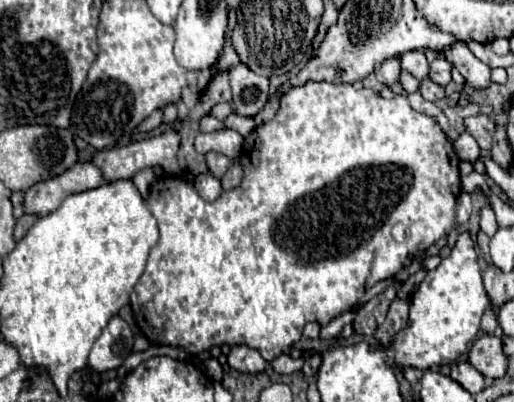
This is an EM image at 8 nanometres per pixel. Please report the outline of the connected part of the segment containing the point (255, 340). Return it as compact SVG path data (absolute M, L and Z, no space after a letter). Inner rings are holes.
M308 81L300 87L292 87L282 97L280 115L276 115L272 121L256 127L248 139L244 139L244 151L240 157L240 163L246 165L242 183L232 189L224 191L216 201L206 203L196 193L194 185L180 179L180 177L160 177L148 195L148 207L154 213L160 229L160 239L152 247L148 255L148 271L144 269L142 277L138 280L130 296L130 305L134 311L134 319L138 327L144 331L144 335L154 343L158 333L158 343L168 345L182 345L188 353L200 353L208 351L214 345L236 345L244 343L256 351L266 361L272 361L276 355L288 351L302 335L302 329L308 321L318 321L320 325L330 323L334 317L350 309L360 297L362 287L372 287L382 279L394 277L408 255L428 249L432 243L436 243L440 237L448 235L450 229L456 223L456 197L460 195L460 173L458 173L458 157L452 149L452 143L440 129L438 121L430 115L418 113L410 107L408 99L402 95L396 95L394 99L384 99L372 89L354 89L346 83L328 83L328 81ZM348 173L348 193L314 193L322 189L340 189L344 191L344 183L340 181Z

